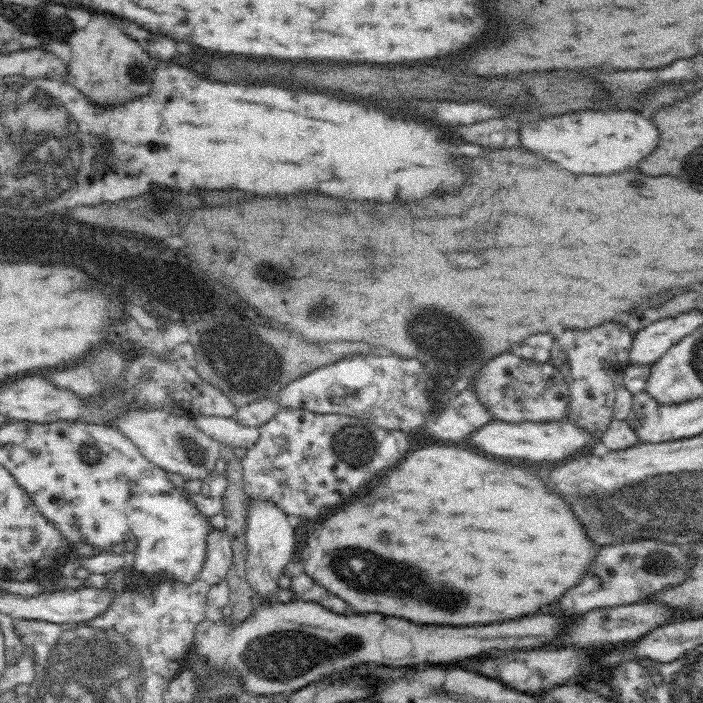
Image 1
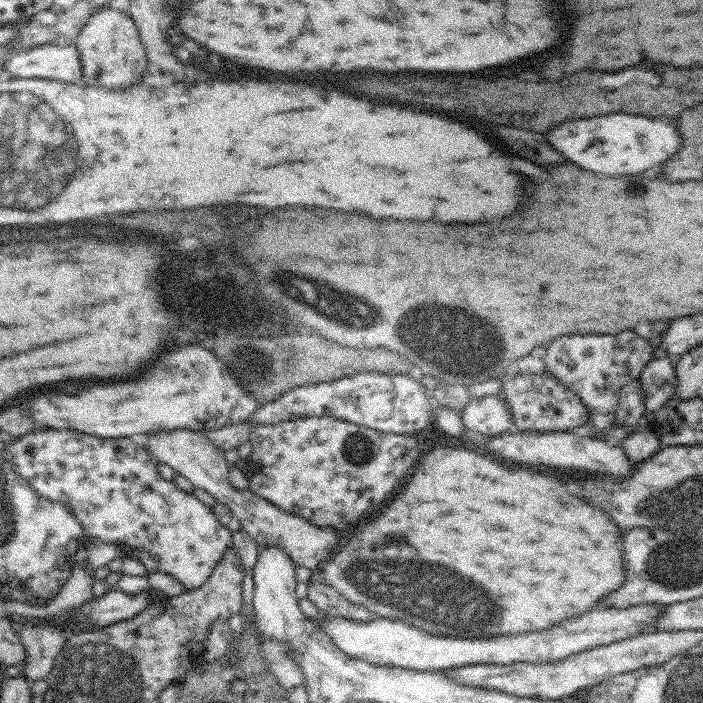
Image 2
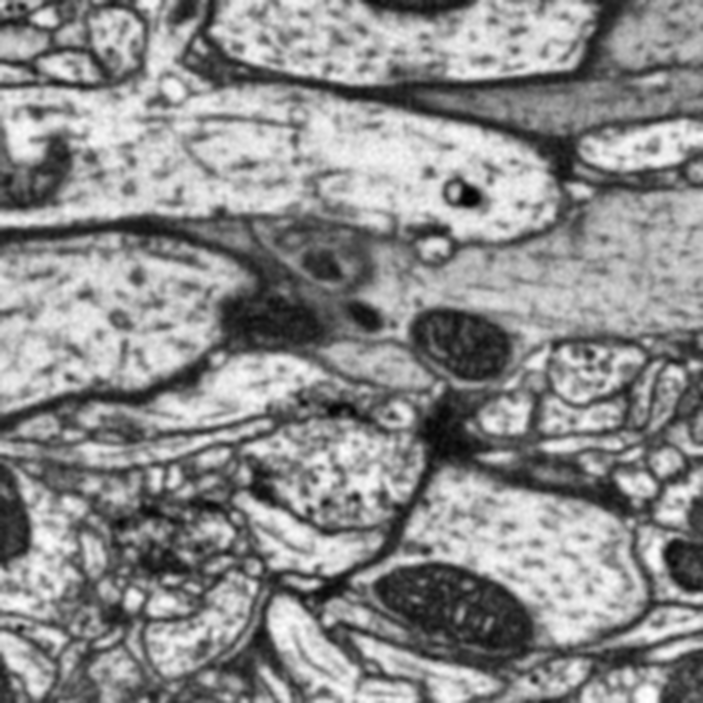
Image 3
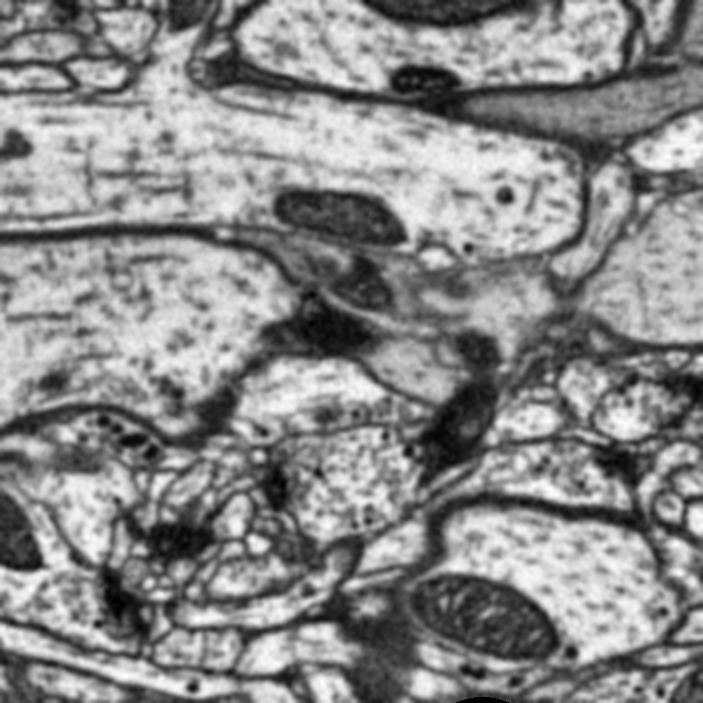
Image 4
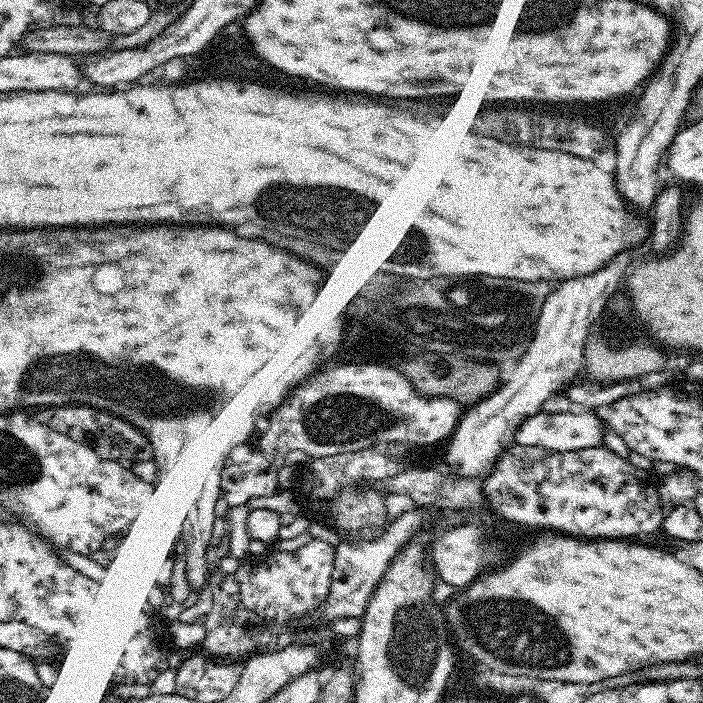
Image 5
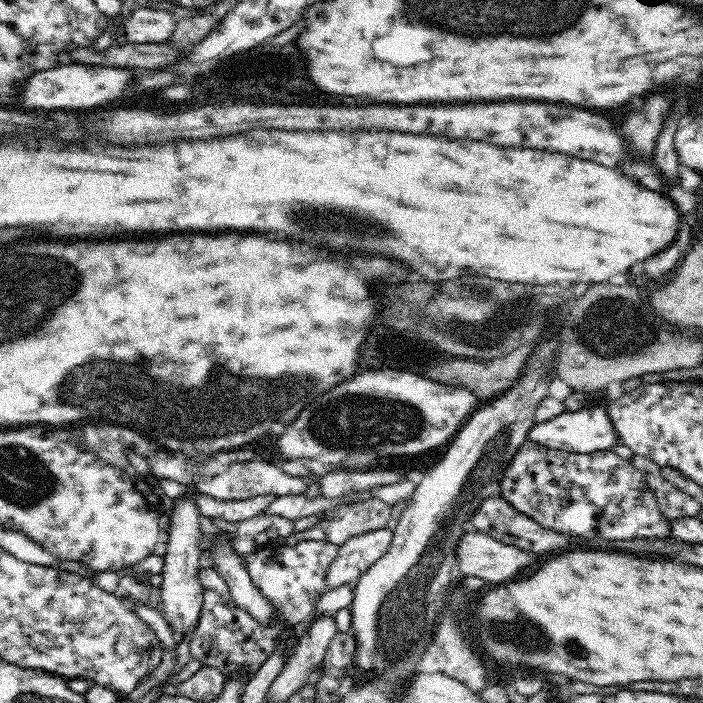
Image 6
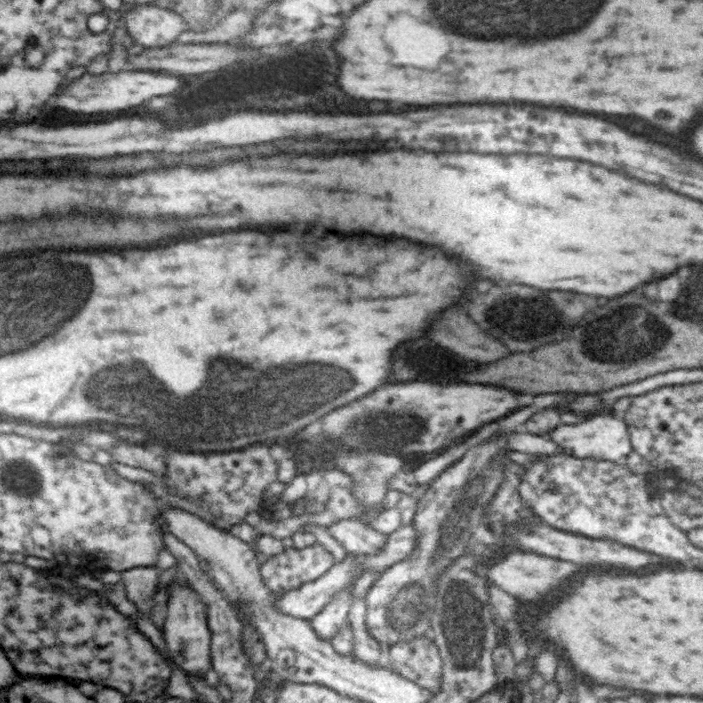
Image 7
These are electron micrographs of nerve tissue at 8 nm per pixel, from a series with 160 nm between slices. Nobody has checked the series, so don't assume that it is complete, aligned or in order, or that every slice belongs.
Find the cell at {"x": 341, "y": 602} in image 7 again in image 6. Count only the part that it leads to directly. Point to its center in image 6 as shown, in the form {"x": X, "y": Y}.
{"x": 312, "y": 646}

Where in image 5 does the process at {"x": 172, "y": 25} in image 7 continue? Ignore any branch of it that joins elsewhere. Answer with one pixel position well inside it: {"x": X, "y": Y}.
{"x": 115, "y": 17}

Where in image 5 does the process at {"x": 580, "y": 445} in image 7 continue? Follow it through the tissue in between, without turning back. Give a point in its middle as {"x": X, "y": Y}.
{"x": 557, "y": 432}

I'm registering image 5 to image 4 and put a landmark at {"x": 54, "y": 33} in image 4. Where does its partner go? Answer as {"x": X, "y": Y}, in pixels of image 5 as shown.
{"x": 39, "y": 24}

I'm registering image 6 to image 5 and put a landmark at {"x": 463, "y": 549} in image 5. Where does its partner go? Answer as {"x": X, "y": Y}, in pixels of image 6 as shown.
{"x": 453, "y": 543}

